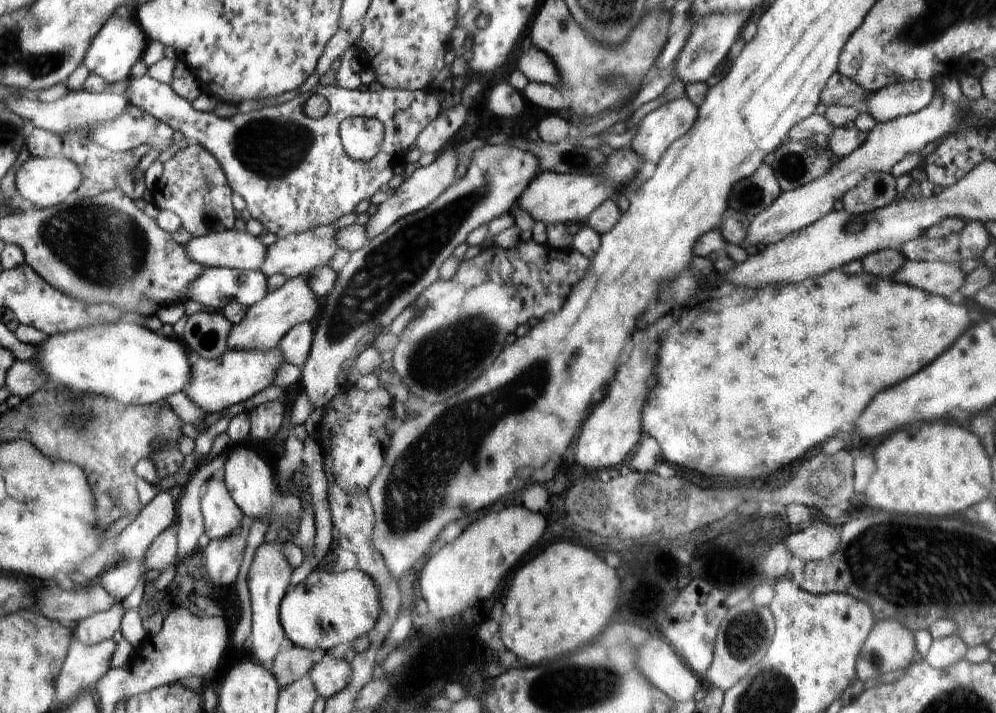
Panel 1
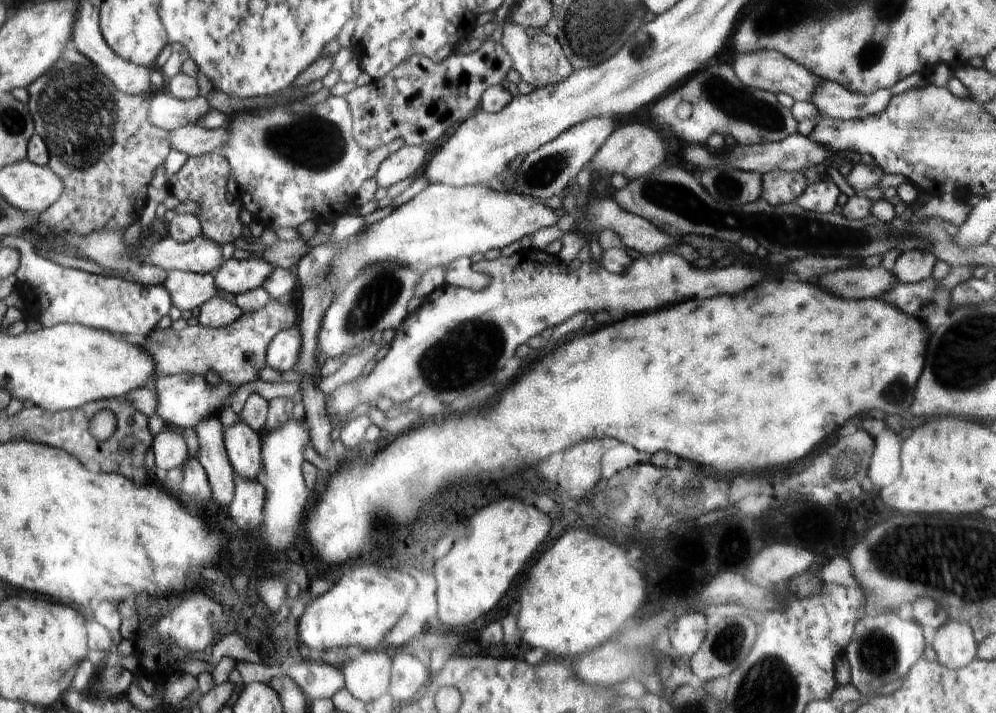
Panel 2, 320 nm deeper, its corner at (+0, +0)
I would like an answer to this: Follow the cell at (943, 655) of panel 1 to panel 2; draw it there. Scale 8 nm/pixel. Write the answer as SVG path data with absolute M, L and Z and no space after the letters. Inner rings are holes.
M954 620L936 630L932 643L937 661L953 669L964 668L976 659L977 646L973 628L964 621Z

